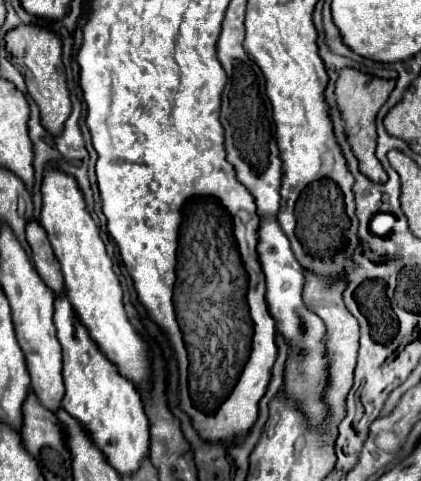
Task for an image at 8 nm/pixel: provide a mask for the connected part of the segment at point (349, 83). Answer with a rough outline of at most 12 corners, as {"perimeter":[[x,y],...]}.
{"perimeter":[[343,69],[335,101],[359,171],[387,173],[375,157],[375,119],[393,81]]}

